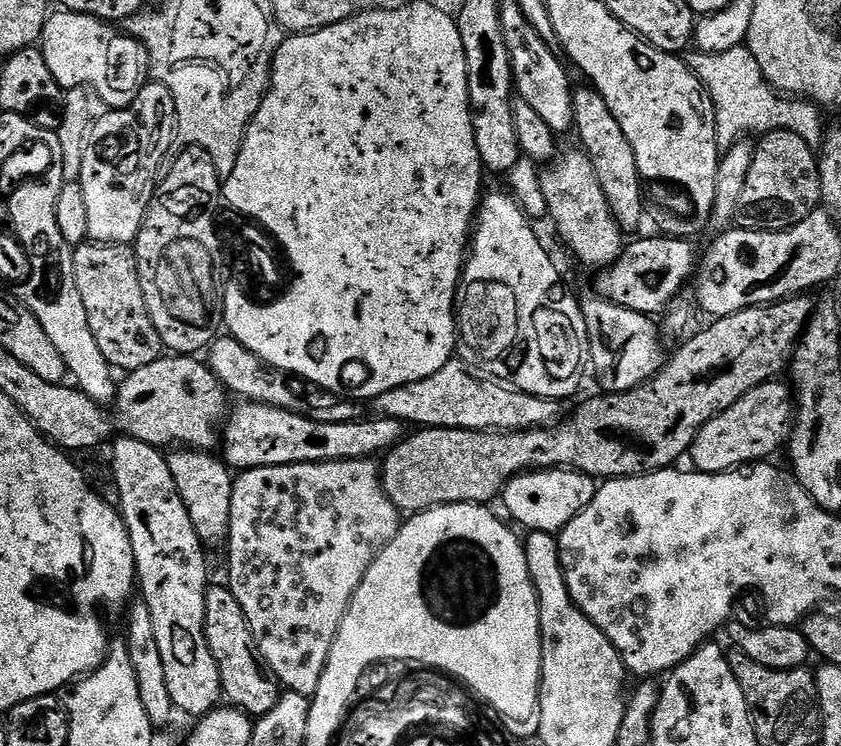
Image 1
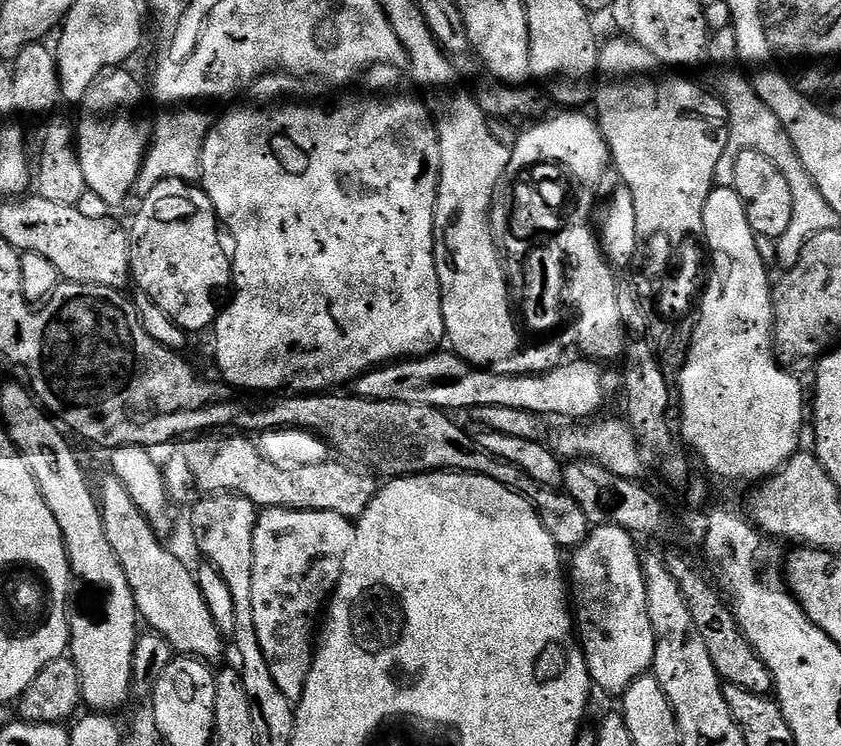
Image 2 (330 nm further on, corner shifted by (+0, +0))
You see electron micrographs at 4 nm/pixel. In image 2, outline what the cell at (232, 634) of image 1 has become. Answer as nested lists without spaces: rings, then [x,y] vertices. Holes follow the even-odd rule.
[[[105,474],[101,478],[98,499],[102,530],[106,530],[110,550],[114,550],[126,582],[130,582],[139,619],[143,623],[145,620],[155,635],[166,638],[173,653],[181,657],[205,662],[222,659],[226,637],[214,626],[214,614],[210,614],[210,606],[206,606],[206,598],[202,598],[193,569],[188,569],[174,553],[164,549],[165,541],[156,535],[142,510],[134,506],[134,498],[126,494],[126,486],[122,486],[117,476]]]

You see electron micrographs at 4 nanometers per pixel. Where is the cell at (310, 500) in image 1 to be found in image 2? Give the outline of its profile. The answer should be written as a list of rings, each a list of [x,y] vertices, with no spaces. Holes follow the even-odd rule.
[[[265,508],[257,515],[254,526],[254,630],[258,630],[258,646],[262,646],[262,654],[266,654],[266,666],[270,666],[270,675],[274,677],[274,682],[282,694],[294,706],[299,705],[300,699],[304,696],[306,682],[310,678],[312,669],[312,658],[314,655],[314,645],[318,640],[318,625],[322,620],[322,613],[329,603],[330,597],[335,592],[342,578],[342,562],[346,562],[346,553],[350,551],[350,546],[354,542],[356,533],[355,523],[347,520],[342,514],[334,514],[330,510],[294,510],[293,508]]]

